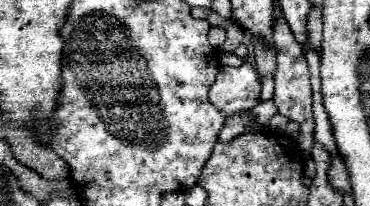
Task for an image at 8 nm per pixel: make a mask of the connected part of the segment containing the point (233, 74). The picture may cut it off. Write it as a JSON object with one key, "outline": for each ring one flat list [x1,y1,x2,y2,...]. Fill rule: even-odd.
{"outline":[[250,63,240,67,222,67,212,89,210,103,220,107,226,117,246,111,258,105,260,95,260,77]]}

